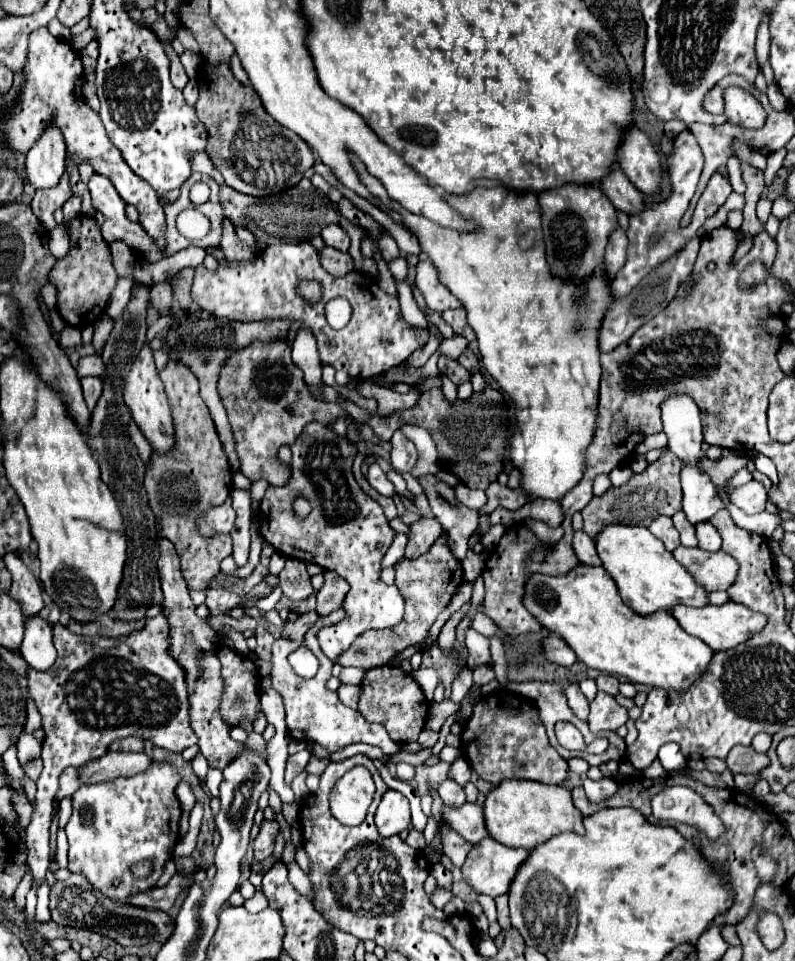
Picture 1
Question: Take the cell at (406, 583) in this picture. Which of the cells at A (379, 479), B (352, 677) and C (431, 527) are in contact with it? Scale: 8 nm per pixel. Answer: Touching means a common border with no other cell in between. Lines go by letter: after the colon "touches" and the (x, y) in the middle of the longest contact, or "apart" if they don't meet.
A: apart
B: touches (356, 666)
C: touches (424, 552)

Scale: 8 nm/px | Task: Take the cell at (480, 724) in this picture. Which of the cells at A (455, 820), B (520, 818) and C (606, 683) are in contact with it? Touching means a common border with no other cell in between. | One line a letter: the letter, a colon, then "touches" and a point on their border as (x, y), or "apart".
A: apart
B: touches (529, 780)
C: apart

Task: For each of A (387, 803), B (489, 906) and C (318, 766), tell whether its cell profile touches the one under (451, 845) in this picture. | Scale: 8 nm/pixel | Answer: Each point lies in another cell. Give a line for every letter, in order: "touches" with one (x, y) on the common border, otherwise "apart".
A: apart
B: apart
C: apart

